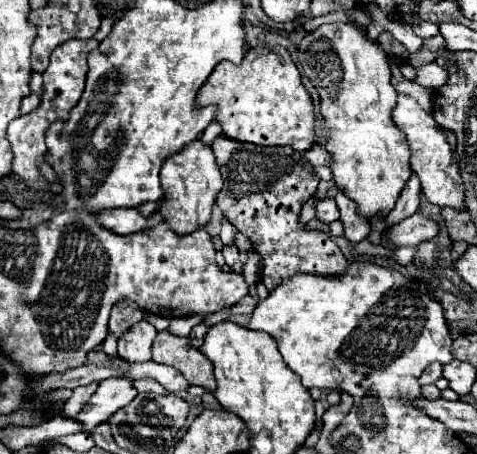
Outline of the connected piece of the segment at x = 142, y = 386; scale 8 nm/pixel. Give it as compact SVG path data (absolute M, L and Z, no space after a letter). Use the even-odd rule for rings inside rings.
M148 378L146 380L136 380L134 388L138 392L152 392L152 394L158 394L158 396L166 396L168 394L164 386L160 386L156 380L148 380Z

